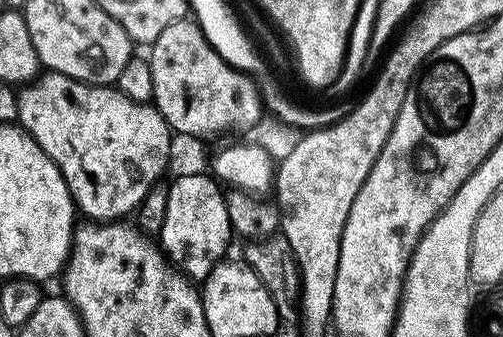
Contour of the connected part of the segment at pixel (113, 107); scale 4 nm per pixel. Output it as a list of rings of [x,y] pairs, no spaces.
[[[53,72],[43,73],[41,76],[25,87],[26,91],[18,94],[18,122],[23,130],[27,130],[40,144],[40,148],[56,164],[56,168],[62,174],[62,179],[66,181],[66,187],[70,190],[70,196],[74,199],[74,205],[79,211],[82,210],[87,214],[87,219],[93,220],[98,224],[109,224],[115,220],[125,219],[125,214],[133,215],[138,206],[145,200],[146,194],[156,185],[160,179],[167,173],[169,164],[169,142],[172,135],[170,125],[164,120],[164,116],[158,111],[157,106],[144,102],[133,102],[128,100],[113,85],[108,86],[91,86],[88,82],[81,82],[75,78],[69,78],[63,74]]]

